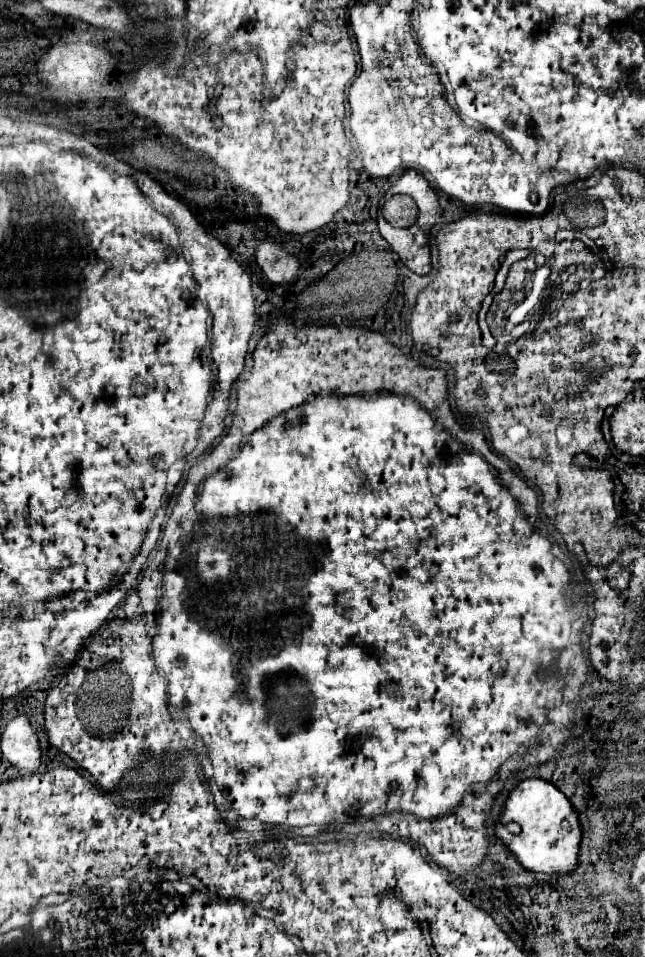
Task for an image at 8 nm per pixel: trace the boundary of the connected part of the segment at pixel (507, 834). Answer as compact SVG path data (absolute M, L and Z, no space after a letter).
M530 777L520 781L506 797L504 809L494 823L496 837L528 871L542 871L548 875L572 871L578 863L580 823L572 803L550 781Z

